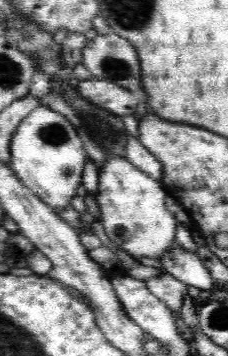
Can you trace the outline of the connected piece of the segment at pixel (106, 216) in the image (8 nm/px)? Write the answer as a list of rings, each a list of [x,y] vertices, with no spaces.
[[[124,156],[109,160],[99,171],[95,198],[102,216],[103,230],[110,242],[132,257],[163,260],[177,246],[175,232],[178,220],[166,209],[167,196],[160,179],[151,178]]]

